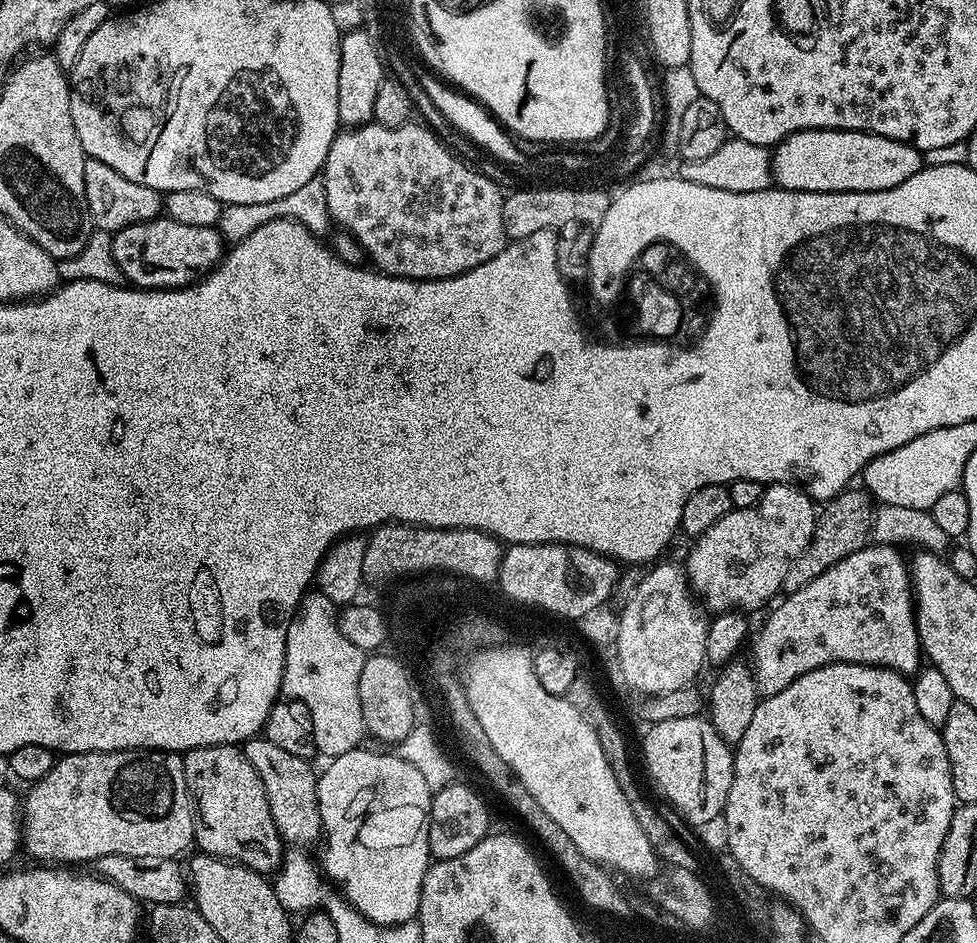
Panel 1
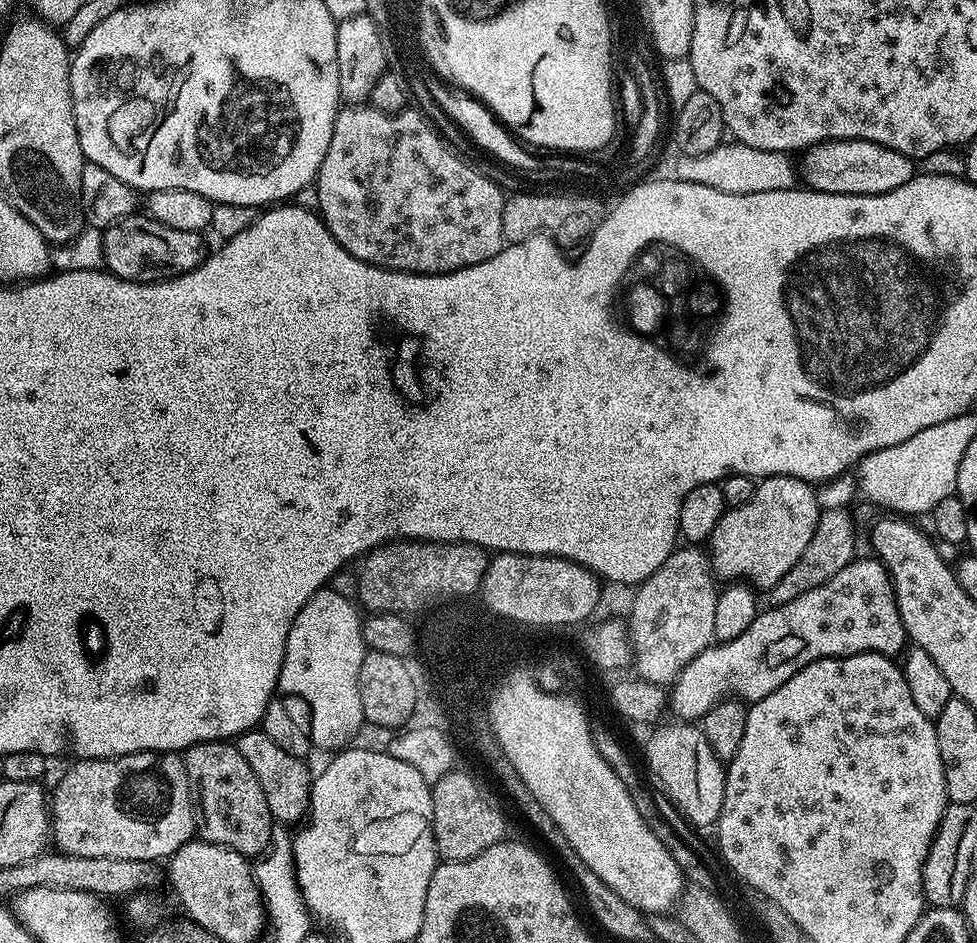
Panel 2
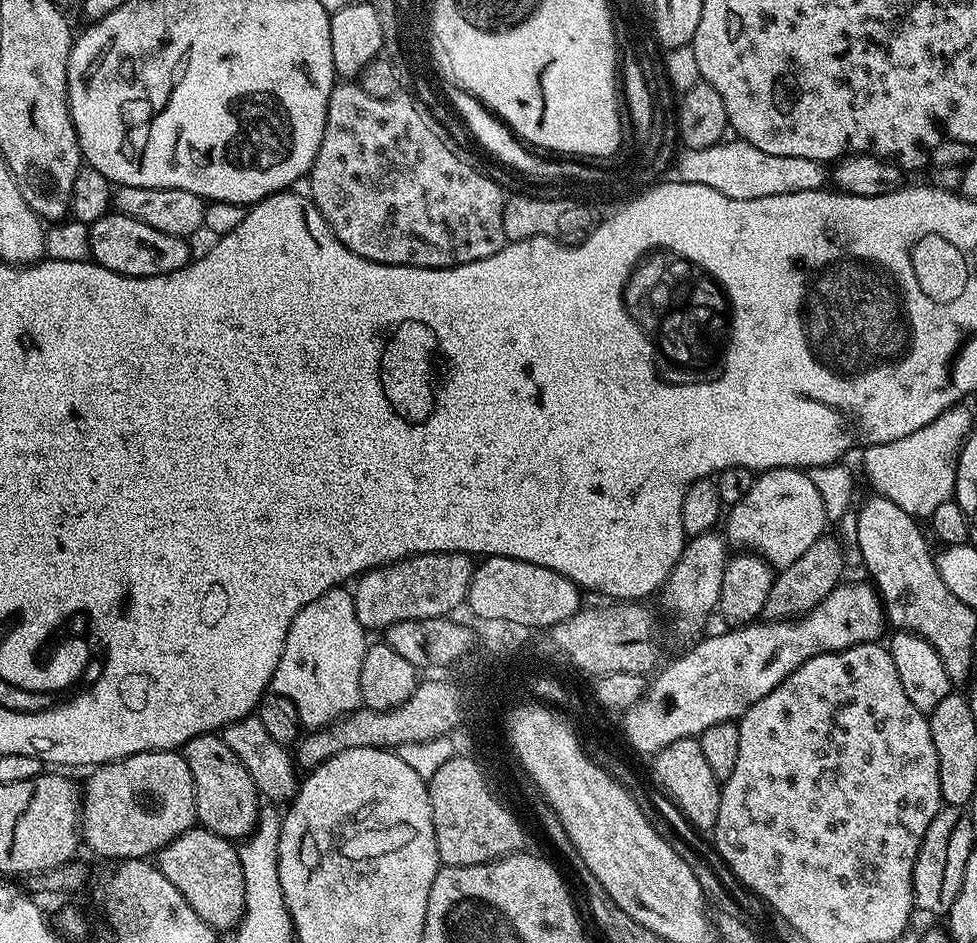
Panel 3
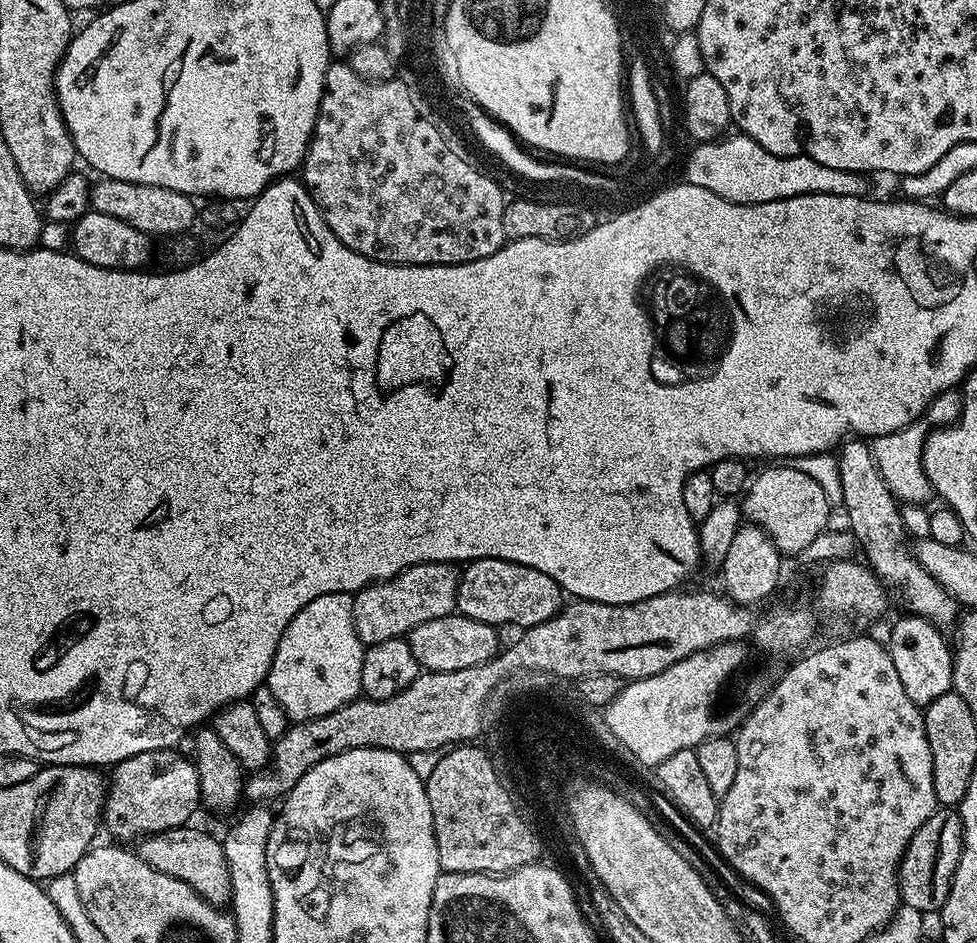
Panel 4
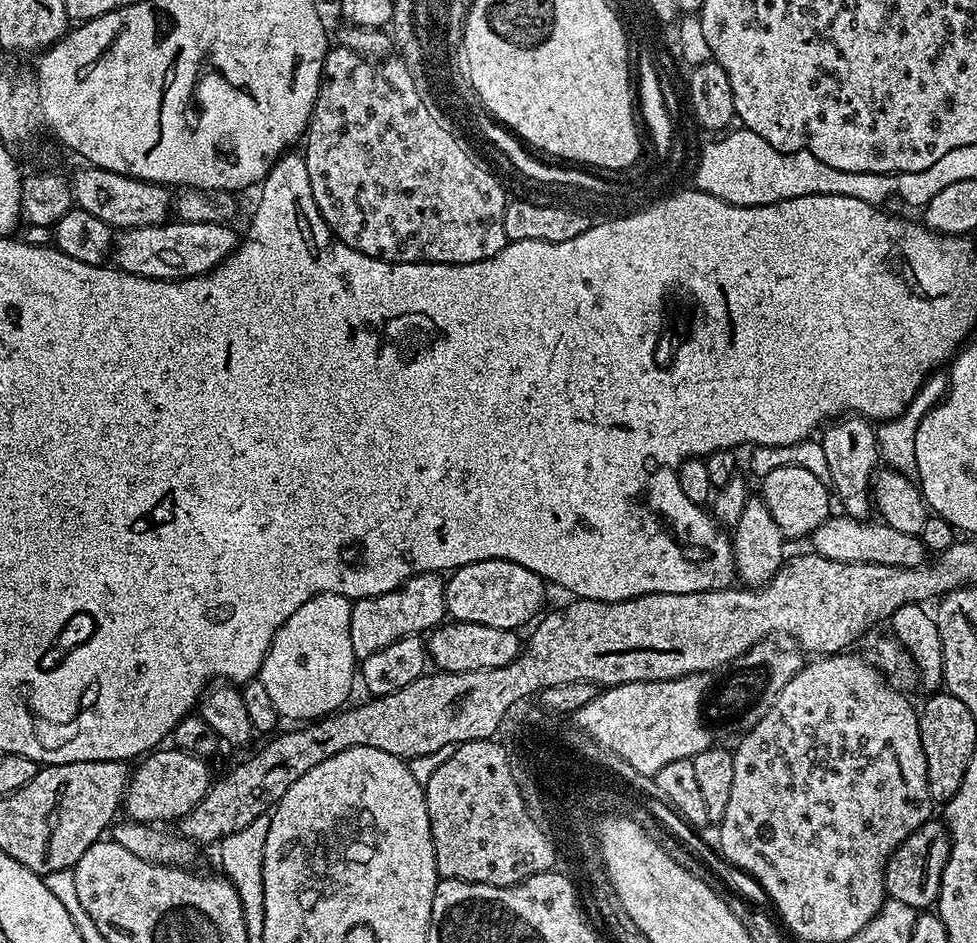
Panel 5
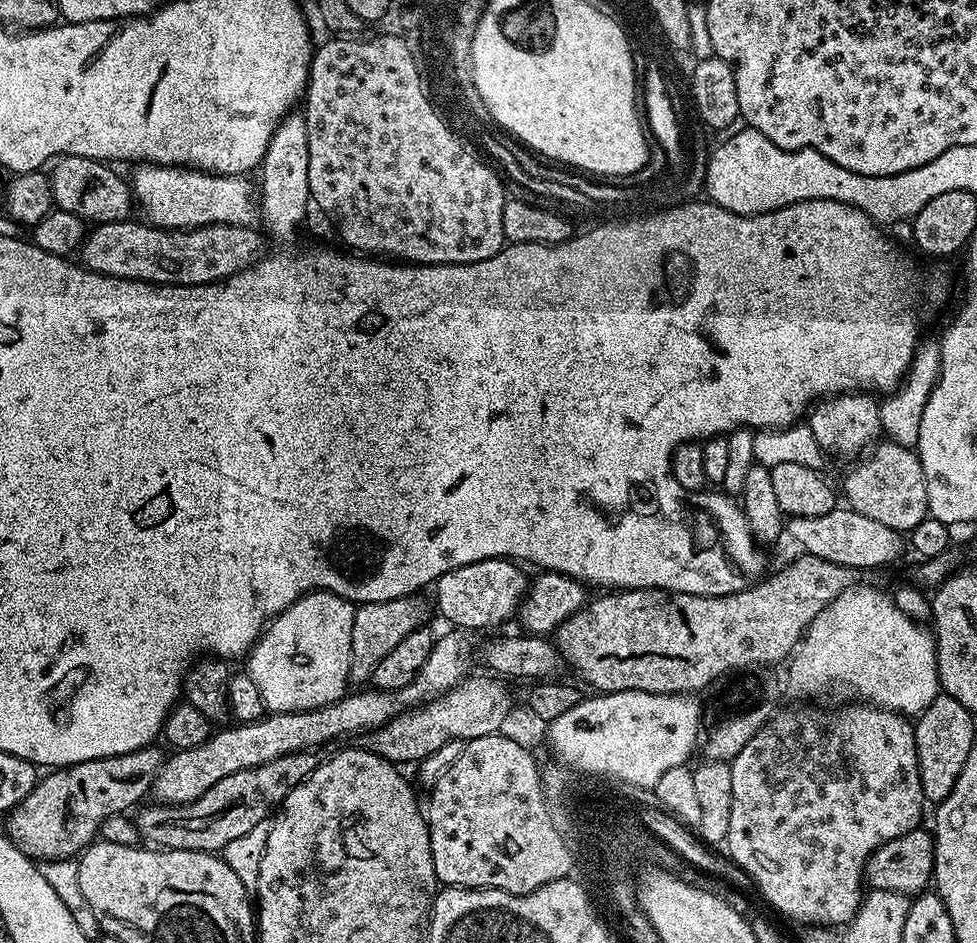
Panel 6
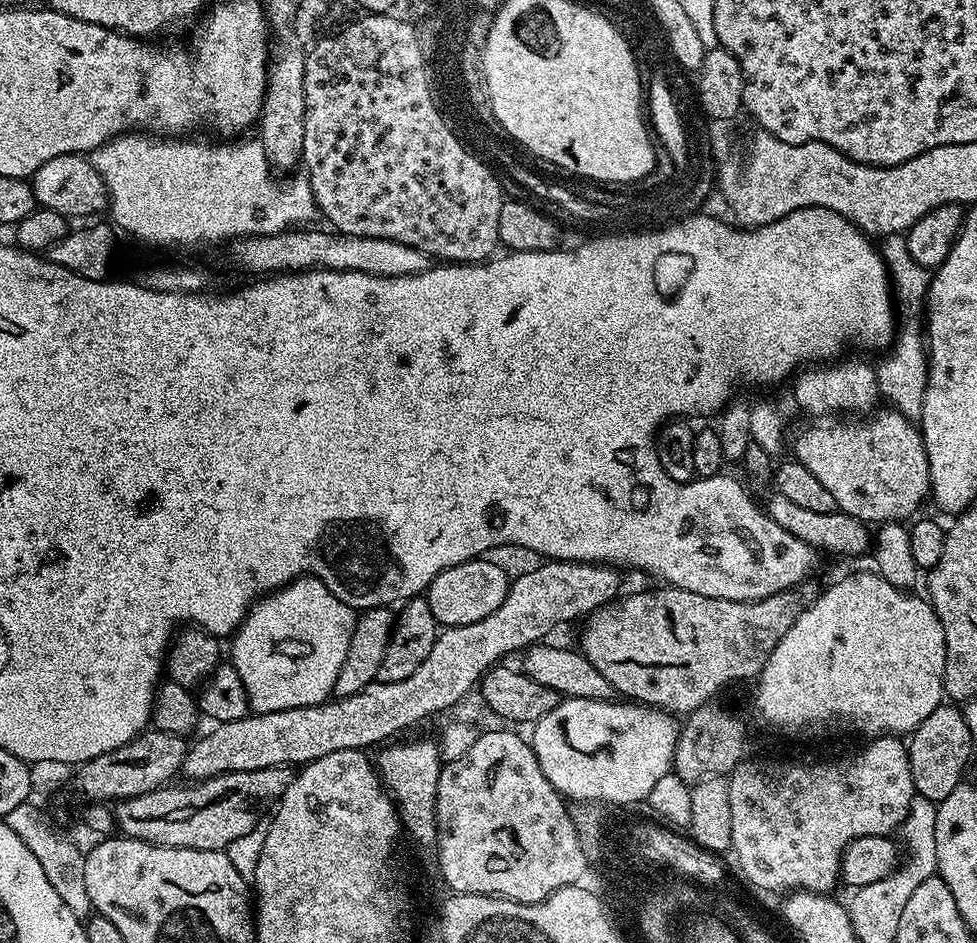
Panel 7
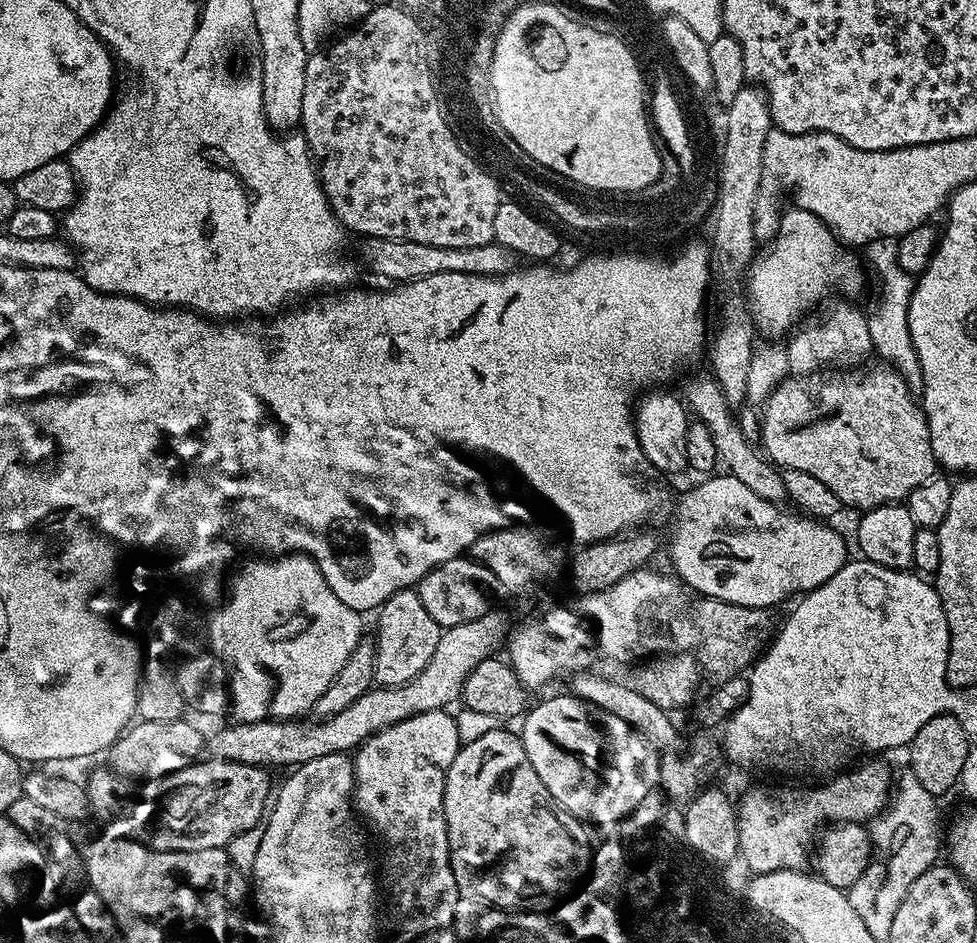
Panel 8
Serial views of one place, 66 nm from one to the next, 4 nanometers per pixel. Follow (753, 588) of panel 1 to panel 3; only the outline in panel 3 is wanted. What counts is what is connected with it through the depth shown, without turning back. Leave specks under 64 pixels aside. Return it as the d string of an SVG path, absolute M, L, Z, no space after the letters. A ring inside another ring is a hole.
M769 468L757 475L754 486L750 486L750 494L746 494L742 502L727 509L722 528L727 543L733 549L751 550L767 560L773 569L781 570L796 562L817 539L825 535L824 524L822 497L807 471Z

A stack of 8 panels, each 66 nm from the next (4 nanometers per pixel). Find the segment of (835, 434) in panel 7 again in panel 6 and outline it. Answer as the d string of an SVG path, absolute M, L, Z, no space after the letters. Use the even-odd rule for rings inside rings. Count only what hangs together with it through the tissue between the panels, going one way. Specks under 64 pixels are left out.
M885 439L883 442L877 443L875 447L871 449L861 459L859 462L853 463L856 464L852 469L849 470L848 473L844 476L844 492L842 488L842 496L846 499L847 507L853 508L855 512L858 514L866 514L866 518L874 518L874 522L882 522L882 526L890 526L894 530L898 530L899 532L910 534L914 530L914 526L918 526L918 522L922 522L923 520L929 519L930 513L928 510L928 499L926 498L926 478L922 474L922 466L920 465L920 457L916 455L915 451L910 448L904 448L900 444L895 444L893 440Z

